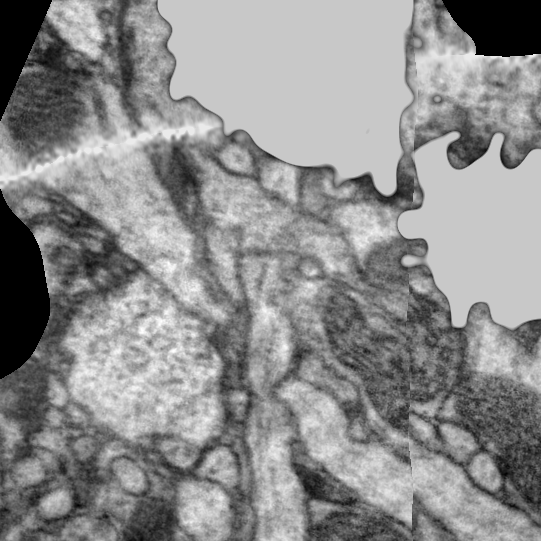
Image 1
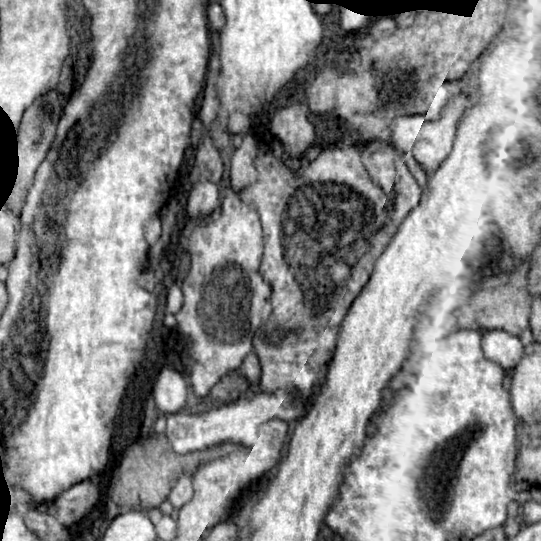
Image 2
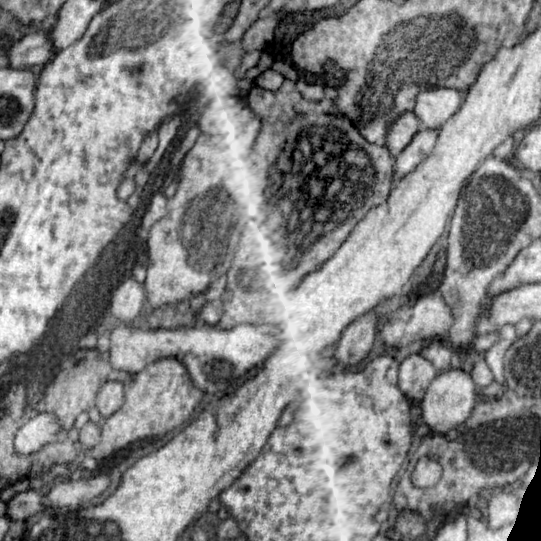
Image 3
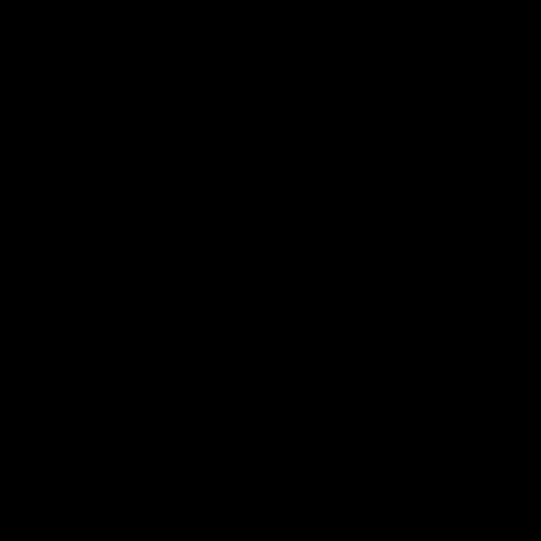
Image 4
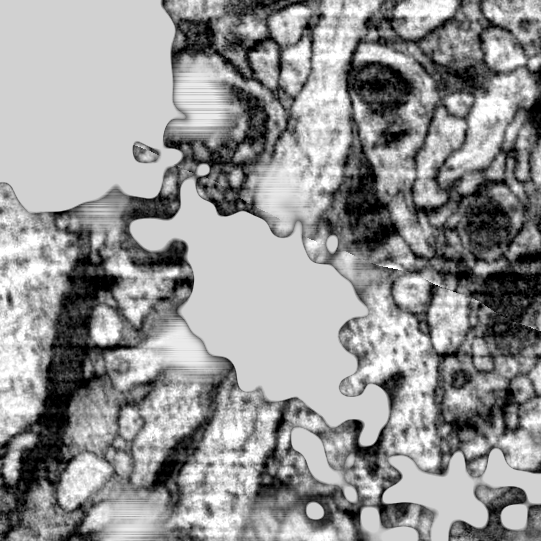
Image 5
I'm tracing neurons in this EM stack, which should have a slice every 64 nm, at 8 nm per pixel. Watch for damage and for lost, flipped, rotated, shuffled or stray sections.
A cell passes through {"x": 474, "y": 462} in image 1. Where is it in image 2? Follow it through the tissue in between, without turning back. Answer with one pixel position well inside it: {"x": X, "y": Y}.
{"x": 407, "y": 134}

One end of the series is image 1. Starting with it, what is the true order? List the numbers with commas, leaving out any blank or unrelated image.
1, 3, 5, 2

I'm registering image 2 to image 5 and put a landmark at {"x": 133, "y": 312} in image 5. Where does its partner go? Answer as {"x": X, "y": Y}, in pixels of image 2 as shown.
{"x": 199, "y": 379}

